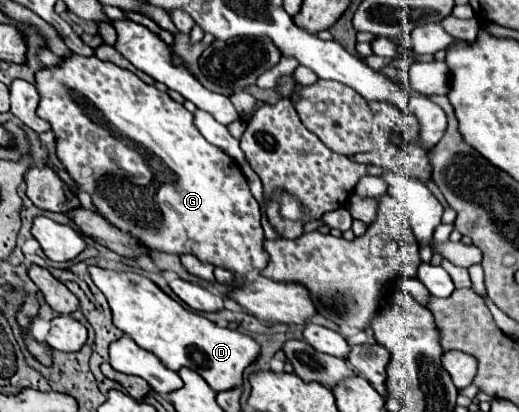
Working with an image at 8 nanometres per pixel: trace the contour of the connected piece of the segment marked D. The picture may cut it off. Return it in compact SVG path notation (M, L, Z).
M90 267L90 277L108 299L114 325L130 335L140 347L154 353L168 369L180 371L182 367L188 367L206 379L206 383L210 383L216 393L242 387L244 369L260 355L260 345L252 337L240 331L222 329L206 317L200 317L198 313L170 299L148 277L138 273Z

